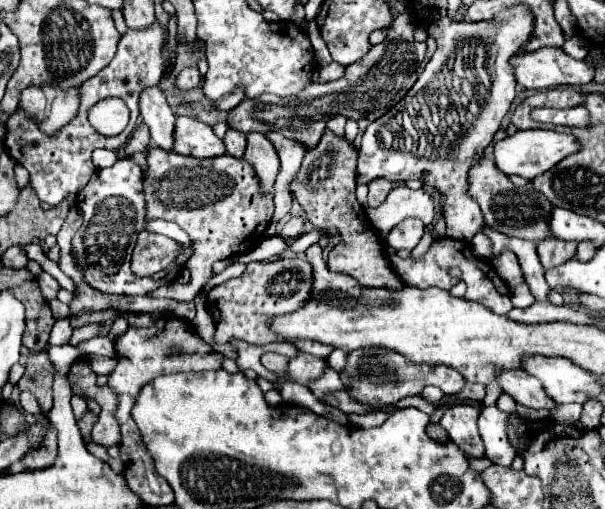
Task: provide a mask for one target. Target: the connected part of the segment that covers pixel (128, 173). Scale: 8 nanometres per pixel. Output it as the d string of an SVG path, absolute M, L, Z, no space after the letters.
M124 158L118 160L110 168L100 168L94 172L90 182L78 192L76 204L84 216L84 222L76 236L72 238L72 254L78 262L78 266L84 270L86 282L94 286L96 290L112 292L112 294L148 294L150 290L156 290L162 284L168 284L176 280L180 268L184 266L182 260L176 260L170 268L164 272L158 272L150 278L138 278L130 270L130 256L132 246L136 244L136 236L142 228L150 228L152 232L164 234L168 238L174 238L184 246L184 250L190 250L192 241L190 236L172 222L166 220L154 220L146 224L146 210L140 208L140 192L142 192L142 168L134 164L132 160Z

